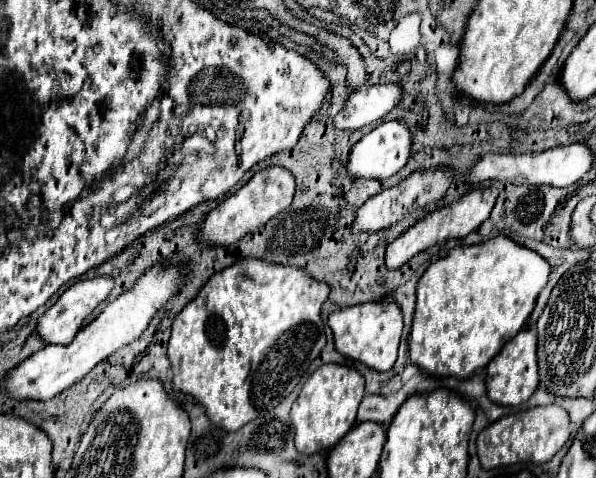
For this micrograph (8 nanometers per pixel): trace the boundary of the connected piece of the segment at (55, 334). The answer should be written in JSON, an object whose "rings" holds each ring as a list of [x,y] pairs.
{"rings":[[[96,276],[92,280],[80,280],[76,284],[72,284],[58,300],[52,308],[46,310],[46,314],[38,320],[38,326],[36,326],[36,332],[40,334],[40,338],[48,344],[66,344],[68,340],[72,340],[76,336],[76,332],[82,328],[84,324],[84,318],[88,314],[92,314],[92,310],[102,304],[108,294],[112,292],[114,288],[114,278],[112,276]]]}

